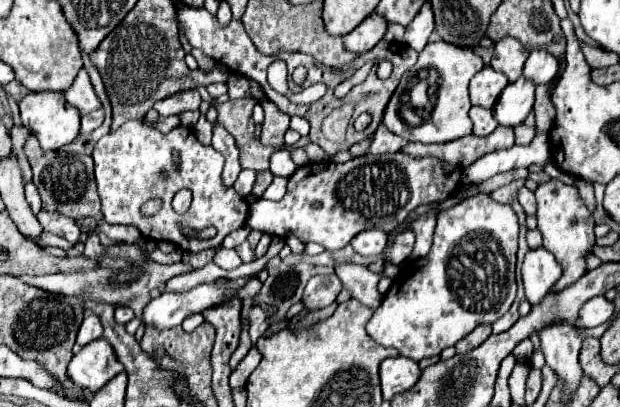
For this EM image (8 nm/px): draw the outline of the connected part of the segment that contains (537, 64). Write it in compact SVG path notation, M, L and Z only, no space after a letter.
M532 50L524 64L524 76L530 78L534 84L548 84L556 72L558 58L548 54L546 50Z

